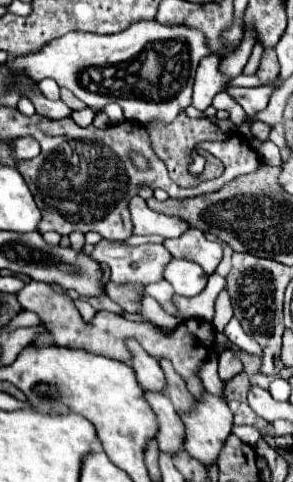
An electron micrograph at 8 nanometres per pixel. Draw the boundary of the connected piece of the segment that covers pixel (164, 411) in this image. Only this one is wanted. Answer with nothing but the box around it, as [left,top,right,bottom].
[145,392,183,454]

